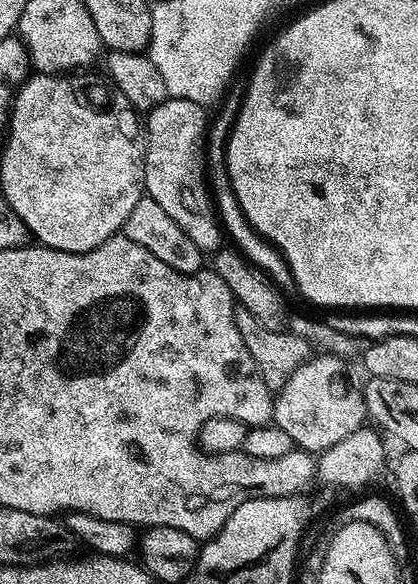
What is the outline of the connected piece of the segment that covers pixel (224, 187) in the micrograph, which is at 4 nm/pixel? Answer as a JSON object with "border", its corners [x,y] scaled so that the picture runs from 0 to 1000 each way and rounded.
{"border":[[[545,159],[531,170],[529,180],[522,183],[522,187],[526,185],[524,197],[517,202],[512,197],[502,204],[490,238],[490,289],[495,295],[495,317],[505,329],[505,344],[514,348],[514,358],[541,406],[550,413],[555,408],[565,414],[555,416],[567,423],[572,433],[600,454],[612,455],[624,466],[634,466],[644,481],[656,490],[667,491],[670,498],[703,498],[708,495],[706,476],[696,471],[687,449],[648,416],[632,413],[620,399],[600,389],[596,377],[577,363],[577,349],[567,349],[567,336],[557,329],[557,315],[548,308],[548,295],[543,293],[543,238],[553,235],[553,217],[562,214],[562,202],[572,197],[577,180],[574,163],[569,159],[565,163],[550,161]]]}

